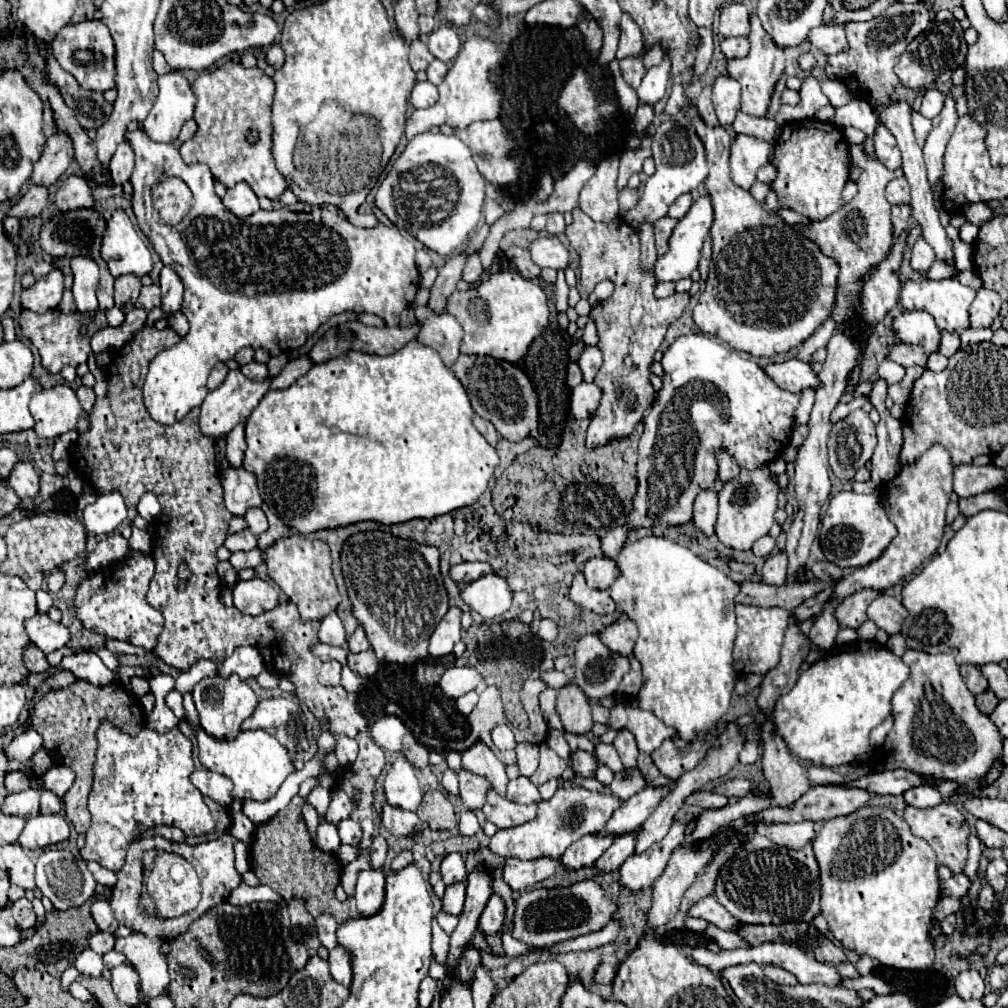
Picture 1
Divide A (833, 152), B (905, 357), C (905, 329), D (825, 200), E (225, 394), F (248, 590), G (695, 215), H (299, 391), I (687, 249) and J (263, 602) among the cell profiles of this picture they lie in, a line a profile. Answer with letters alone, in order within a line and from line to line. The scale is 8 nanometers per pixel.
A D
B
C
E
F J
G I
H

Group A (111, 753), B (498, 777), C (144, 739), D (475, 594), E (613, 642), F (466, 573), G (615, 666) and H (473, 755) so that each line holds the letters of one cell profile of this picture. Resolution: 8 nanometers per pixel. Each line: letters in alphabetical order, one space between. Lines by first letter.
A C
B H
D
E
F
G

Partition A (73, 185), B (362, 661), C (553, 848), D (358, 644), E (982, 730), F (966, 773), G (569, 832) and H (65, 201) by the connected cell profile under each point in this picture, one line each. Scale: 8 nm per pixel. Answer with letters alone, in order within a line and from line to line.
A H
B
C G
D
E F

